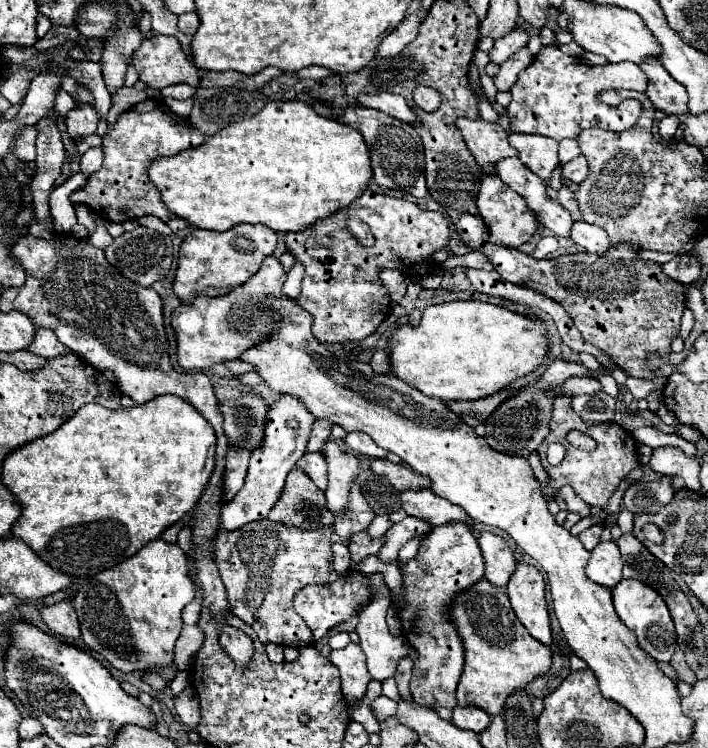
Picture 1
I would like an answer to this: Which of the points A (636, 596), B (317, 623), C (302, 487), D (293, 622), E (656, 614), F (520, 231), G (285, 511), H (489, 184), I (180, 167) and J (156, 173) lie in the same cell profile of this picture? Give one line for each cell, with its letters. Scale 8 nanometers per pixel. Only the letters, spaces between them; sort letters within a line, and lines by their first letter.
A E
B
C G
D
F H
I J

